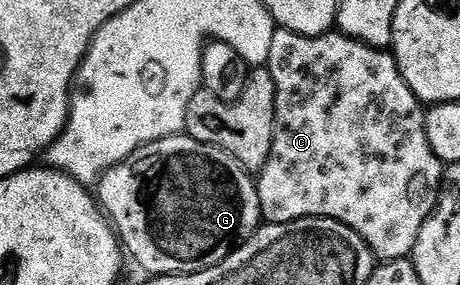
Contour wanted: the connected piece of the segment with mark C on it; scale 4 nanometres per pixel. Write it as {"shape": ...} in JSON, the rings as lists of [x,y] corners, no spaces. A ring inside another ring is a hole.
{"shape":[[[276,29],[273,44],[269,48],[269,56],[265,69],[273,76],[275,85],[275,123],[273,124],[273,148],[269,152],[269,160],[257,174],[259,187],[259,203],[263,209],[263,222],[267,224],[289,224],[302,218],[332,218],[357,232],[361,240],[371,249],[376,259],[392,262],[398,258],[414,255],[417,236],[421,236],[421,228],[439,205],[439,196],[443,186],[444,163],[440,162],[429,144],[427,135],[427,115],[424,103],[405,84],[399,66],[395,63],[394,53],[377,50],[356,42],[342,32],[328,32],[317,36],[294,34],[292,30]]]}

